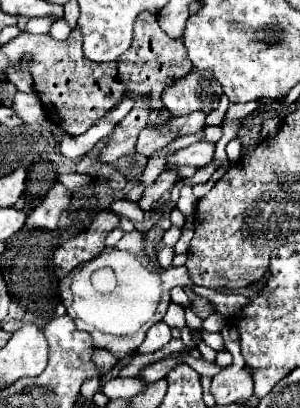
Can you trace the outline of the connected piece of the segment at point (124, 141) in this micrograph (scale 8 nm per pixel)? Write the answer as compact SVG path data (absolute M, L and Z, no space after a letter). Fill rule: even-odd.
M150 97L136 99L132 111L112 131L110 143L100 153L100 161L116 163L120 157L134 157L136 155L136 137L138 137L140 129L146 125L150 113L152 113Z

